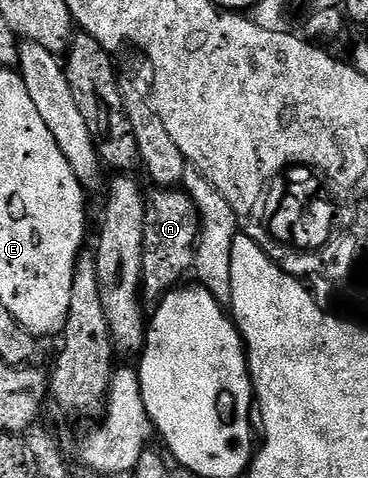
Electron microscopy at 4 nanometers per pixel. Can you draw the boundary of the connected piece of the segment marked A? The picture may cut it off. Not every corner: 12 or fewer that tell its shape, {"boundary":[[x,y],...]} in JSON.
{"boundary":[[185,190],[151,192],[142,293],[158,301],[193,272],[202,234]]}

